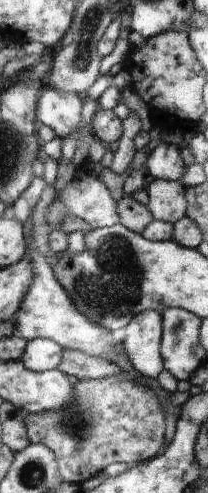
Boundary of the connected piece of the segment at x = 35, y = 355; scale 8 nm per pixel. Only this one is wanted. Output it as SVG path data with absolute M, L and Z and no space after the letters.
M37 338L28 343L28 348L23 361L36 372L59 370L63 363L65 348L57 341L47 338Z

